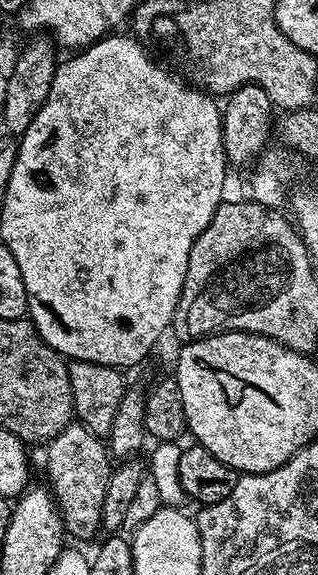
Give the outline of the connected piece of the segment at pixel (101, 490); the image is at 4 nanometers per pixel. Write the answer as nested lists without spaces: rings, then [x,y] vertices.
[[[73,421],[46,445],[46,467],[52,481],[51,492],[63,519],[65,532],[72,538],[90,539],[99,534],[102,502],[106,497],[112,461],[105,442],[79,421]]]

